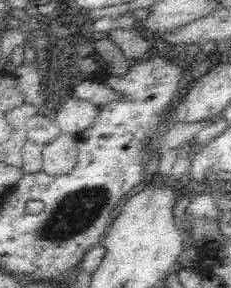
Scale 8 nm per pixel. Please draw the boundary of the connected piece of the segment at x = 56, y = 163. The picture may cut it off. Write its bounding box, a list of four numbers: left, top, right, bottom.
[41,132,77,177]

